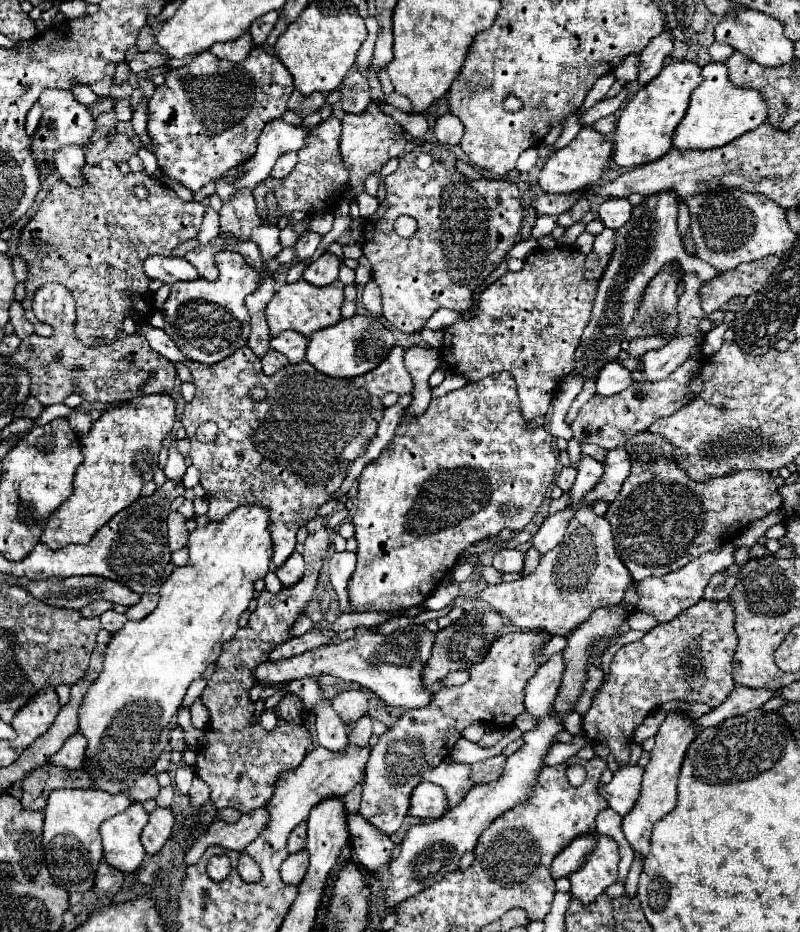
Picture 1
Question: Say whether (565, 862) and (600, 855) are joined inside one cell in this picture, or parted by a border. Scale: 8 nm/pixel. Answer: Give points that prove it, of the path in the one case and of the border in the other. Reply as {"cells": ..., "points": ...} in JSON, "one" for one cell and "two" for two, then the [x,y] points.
{"cells":"two","points":[[568,878],[573,872],[576,872],[583,866],[589,852],[593,850],[597,843],[598,835]]}

